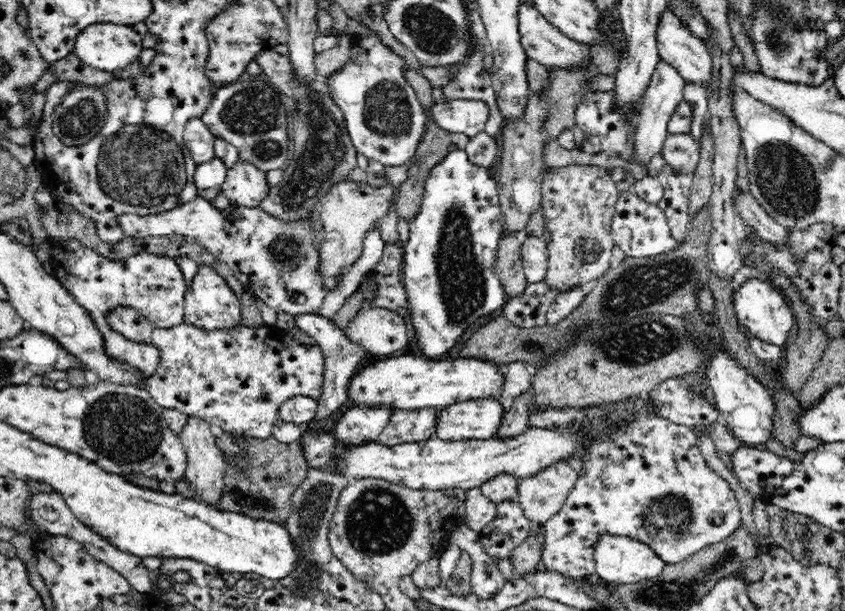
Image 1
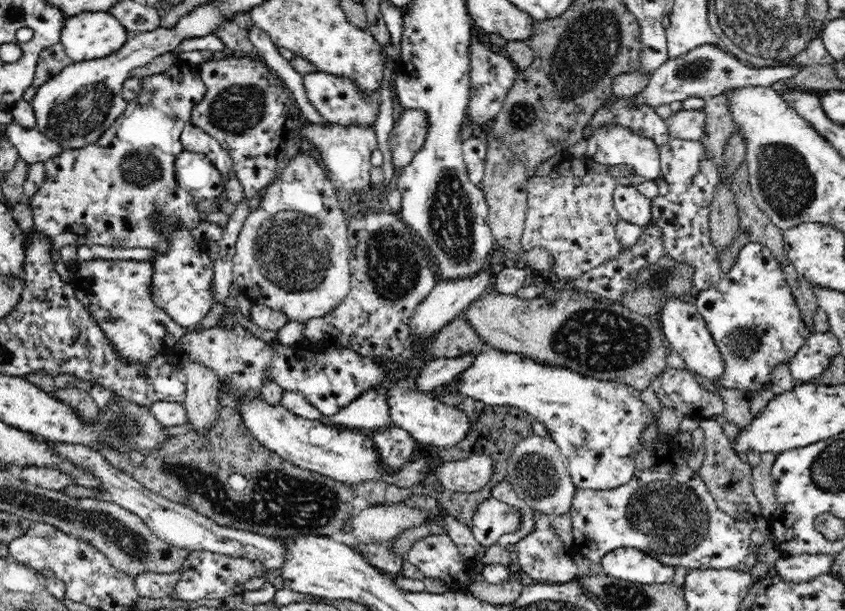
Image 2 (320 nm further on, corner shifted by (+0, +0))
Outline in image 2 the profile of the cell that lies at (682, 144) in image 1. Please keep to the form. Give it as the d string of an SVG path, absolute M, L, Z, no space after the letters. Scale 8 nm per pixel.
M680 110L672 113L665 123L671 138L700 141L705 130L706 114L701 110Z

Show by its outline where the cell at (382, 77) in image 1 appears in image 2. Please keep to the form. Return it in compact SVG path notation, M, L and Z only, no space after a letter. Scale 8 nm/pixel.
M312 72L303 77L308 101L314 106L314 109L328 122L342 128L350 126L359 126L359 128L372 128L378 122L381 94L379 90L367 92L363 90L353 78L349 76L338 76L324 72Z

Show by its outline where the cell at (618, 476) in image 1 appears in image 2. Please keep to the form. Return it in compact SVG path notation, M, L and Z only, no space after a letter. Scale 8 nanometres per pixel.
M658 433L656 438L639 438L635 472L628 482L612 490L584 490L579 487L575 491L568 515L572 520L573 543L580 546L586 561L590 559L592 563L601 563L608 552L631 547L674 568L683 566L687 569L718 570L743 565L752 545L750 534L757 530L756 520L741 521L718 508L701 474L690 466L690 453L686 454L687 450L682 442L675 441L666 433Z

